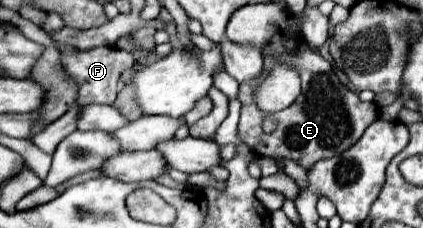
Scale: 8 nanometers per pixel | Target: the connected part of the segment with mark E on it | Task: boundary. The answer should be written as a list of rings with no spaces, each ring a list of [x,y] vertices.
[[[300,50],[298,56],[290,54],[284,58],[288,58],[288,62],[300,74],[304,82],[304,92],[292,106],[280,112],[274,112],[278,120],[278,130],[266,136],[260,128],[262,118],[266,114],[256,106],[252,86],[240,86],[240,92],[244,92],[244,108],[242,108],[238,132],[240,132],[240,138],[252,148],[254,154],[270,156],[270,158],[278,158],[278,154],[282,154],[284,158],[296,160],[304,170],[310,170],[314,162],[332,158],[336,154],[342,154],[350,146],[354,146],[362,138],[364,130],[380,118],[380,112],[374,102],[362,102],[358,94],[350,92],[338,80],[330,62],[324,60],[318,52]]]

